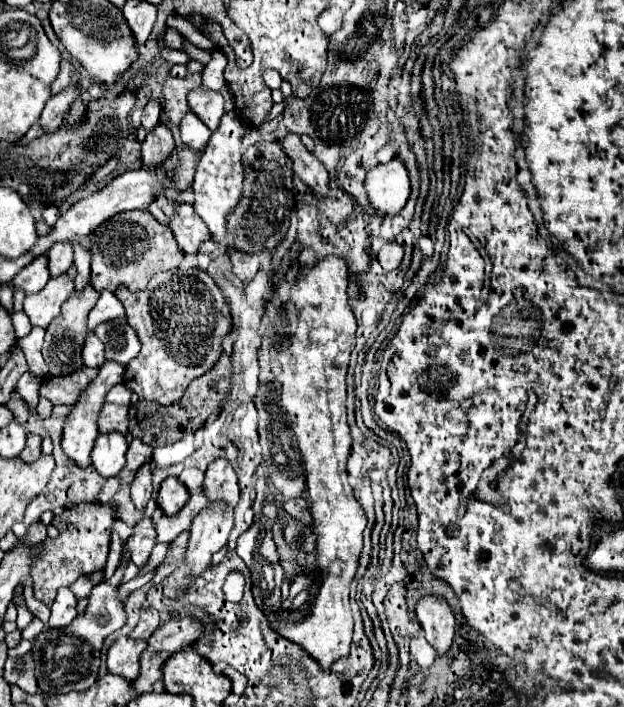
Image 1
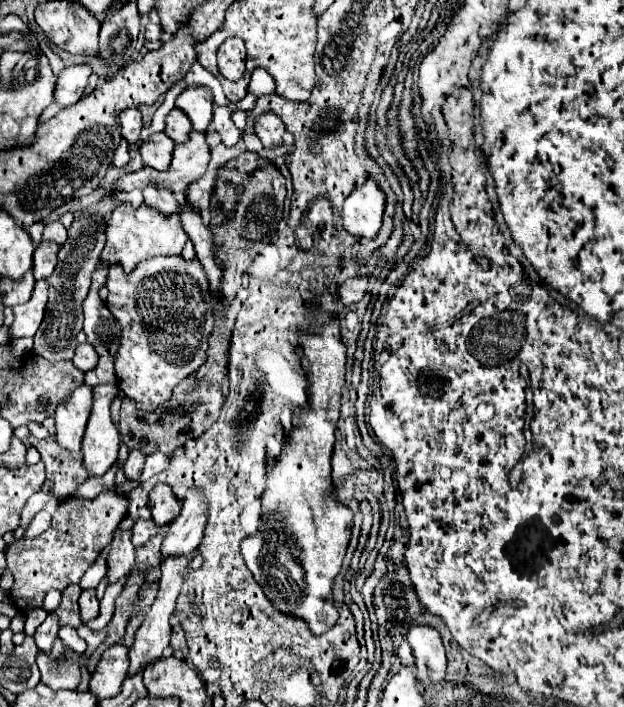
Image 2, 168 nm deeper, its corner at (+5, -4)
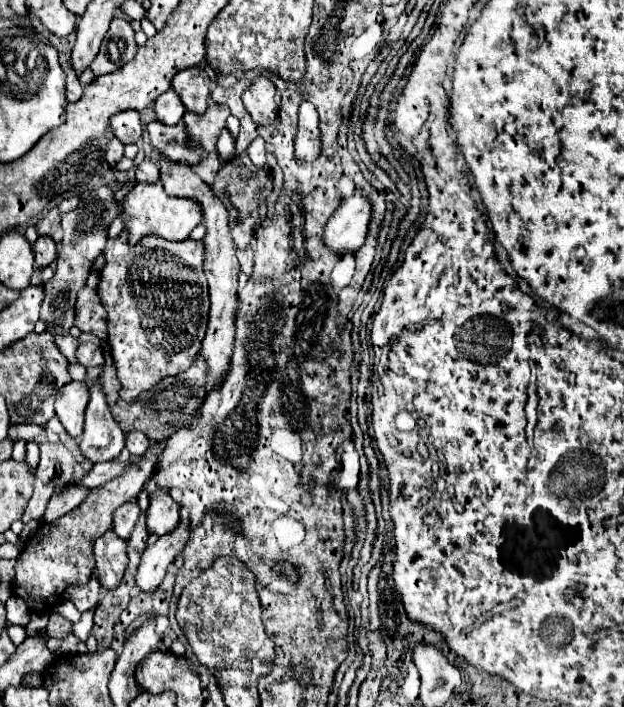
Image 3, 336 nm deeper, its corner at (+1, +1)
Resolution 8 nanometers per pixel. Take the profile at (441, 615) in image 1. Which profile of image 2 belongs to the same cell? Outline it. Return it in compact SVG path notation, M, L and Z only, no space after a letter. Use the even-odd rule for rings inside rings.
M413 624L407 634L407 642L413 648L417 678L423 684L441 682L445 678L445 646L441 634L433 626Z

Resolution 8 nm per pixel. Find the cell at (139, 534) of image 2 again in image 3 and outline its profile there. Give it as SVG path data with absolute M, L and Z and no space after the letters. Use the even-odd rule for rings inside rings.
M129 501L129 503L121 505L121 507L113 513L113 531L115 531L121 539L129 539L133 527L135 527L137 517L139 517L139 511L137 511L137 503L135 503L135 501Z

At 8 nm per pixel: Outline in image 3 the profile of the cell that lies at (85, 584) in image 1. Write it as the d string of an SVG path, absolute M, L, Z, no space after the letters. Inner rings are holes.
M51 613L49 623L47 623L47 635L49 635L49 637L63 639L63 637L67 637L67 635L71 633L71 627L73 627L71 621L65 621L65 619L59 617L57 613Z

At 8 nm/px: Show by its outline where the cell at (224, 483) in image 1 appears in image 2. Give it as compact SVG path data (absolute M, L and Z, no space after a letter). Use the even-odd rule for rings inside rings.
M189 488L181 514L173 520L173 524L169 524L169 532L165 534L161 546L163 556L189 554L201 544L205 536L207 508L209 504L205 504L205 492L201 492L201 488Z

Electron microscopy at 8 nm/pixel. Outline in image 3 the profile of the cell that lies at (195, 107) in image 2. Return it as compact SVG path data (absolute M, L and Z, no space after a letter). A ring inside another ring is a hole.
M189 67L185 71L179 71L175 77L173 77L173 89L175 93L181 97L183 105L201 115L205 113L207 109L207 101L209 101L209 85L211 85L211 79L209 75L199 69L199 67Z

